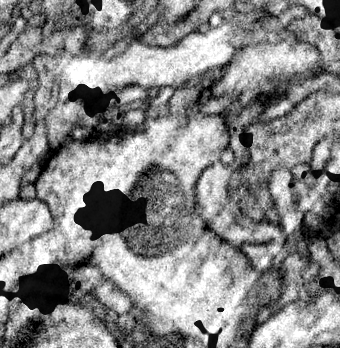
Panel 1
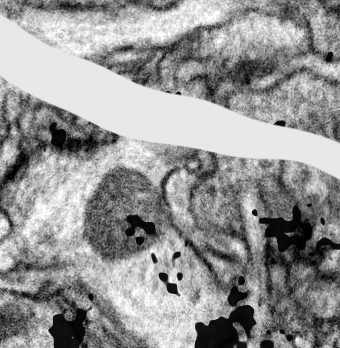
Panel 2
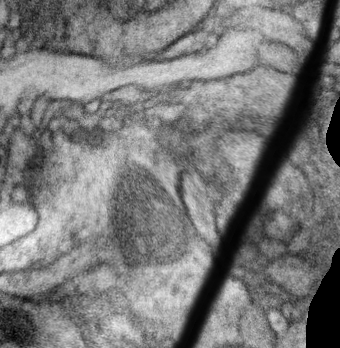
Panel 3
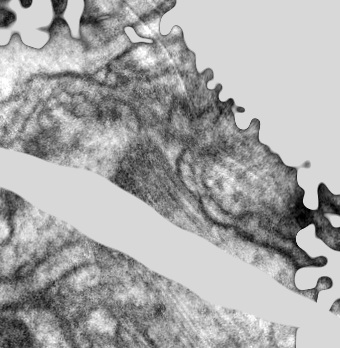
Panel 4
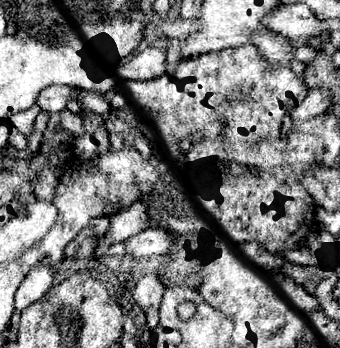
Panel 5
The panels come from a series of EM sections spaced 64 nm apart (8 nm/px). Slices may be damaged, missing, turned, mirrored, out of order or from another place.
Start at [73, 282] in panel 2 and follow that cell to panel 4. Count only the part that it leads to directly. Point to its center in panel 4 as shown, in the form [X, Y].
[88, 278]

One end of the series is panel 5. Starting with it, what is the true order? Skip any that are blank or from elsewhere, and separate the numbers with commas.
5, 4, 3, 2, 1

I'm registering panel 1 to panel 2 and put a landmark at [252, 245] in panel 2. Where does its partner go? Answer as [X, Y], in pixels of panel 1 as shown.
[287, 227]

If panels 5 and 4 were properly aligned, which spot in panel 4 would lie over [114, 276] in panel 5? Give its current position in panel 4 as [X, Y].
[66, 306]

